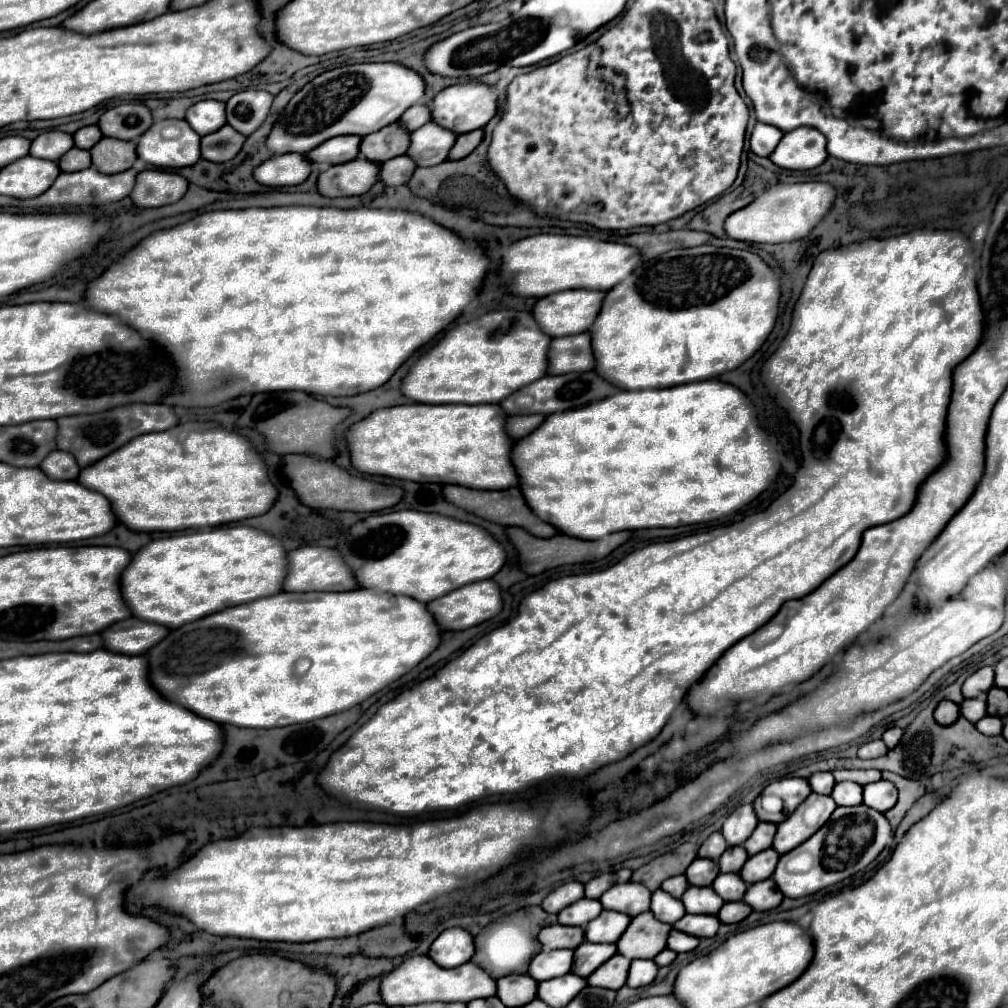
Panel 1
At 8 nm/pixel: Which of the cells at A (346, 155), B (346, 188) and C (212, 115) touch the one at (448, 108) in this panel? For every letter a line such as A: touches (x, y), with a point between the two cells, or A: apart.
A: apart
B: apart
C: apart

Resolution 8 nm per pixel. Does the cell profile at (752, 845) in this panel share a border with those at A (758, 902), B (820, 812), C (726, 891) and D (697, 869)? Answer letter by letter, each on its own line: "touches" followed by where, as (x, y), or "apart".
A: apart
B: touches (774, 835)
C: apart
D: apart

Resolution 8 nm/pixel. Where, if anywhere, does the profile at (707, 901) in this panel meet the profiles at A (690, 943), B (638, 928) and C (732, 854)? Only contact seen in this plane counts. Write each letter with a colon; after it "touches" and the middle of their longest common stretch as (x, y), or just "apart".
A: apart
B: apart
C: apart

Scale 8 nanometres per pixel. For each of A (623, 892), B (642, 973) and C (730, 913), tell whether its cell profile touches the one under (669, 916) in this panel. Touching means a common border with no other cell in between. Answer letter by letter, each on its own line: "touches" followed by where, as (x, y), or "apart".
A: touches (650, 901)
B: apart
C: apart

